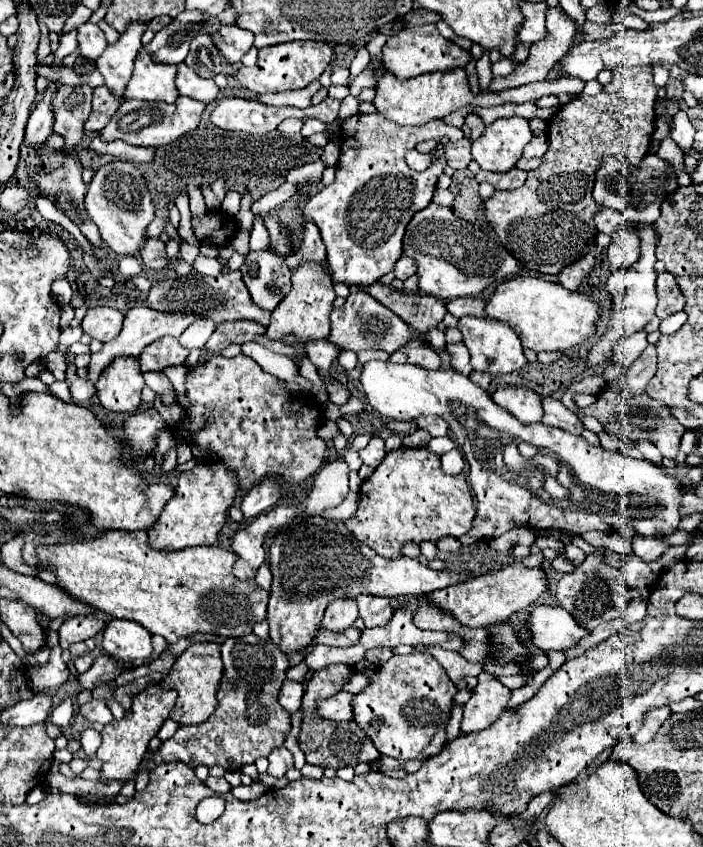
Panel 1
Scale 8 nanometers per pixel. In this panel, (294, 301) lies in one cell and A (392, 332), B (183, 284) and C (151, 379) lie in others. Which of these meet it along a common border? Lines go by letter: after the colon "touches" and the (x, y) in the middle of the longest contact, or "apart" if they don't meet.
A: touches (329, 322)
B: touches (269, 321)
C: apart

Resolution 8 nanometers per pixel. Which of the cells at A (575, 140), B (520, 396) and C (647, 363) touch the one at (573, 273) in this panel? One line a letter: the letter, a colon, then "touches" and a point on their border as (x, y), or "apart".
A: touches (573, 262)
B: apart
C: apart

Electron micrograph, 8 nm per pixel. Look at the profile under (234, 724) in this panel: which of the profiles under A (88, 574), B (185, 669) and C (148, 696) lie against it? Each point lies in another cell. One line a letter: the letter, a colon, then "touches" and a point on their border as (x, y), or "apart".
A: touches (238, 636)
B: touches (216, 692)
C: touches (142, 757)

